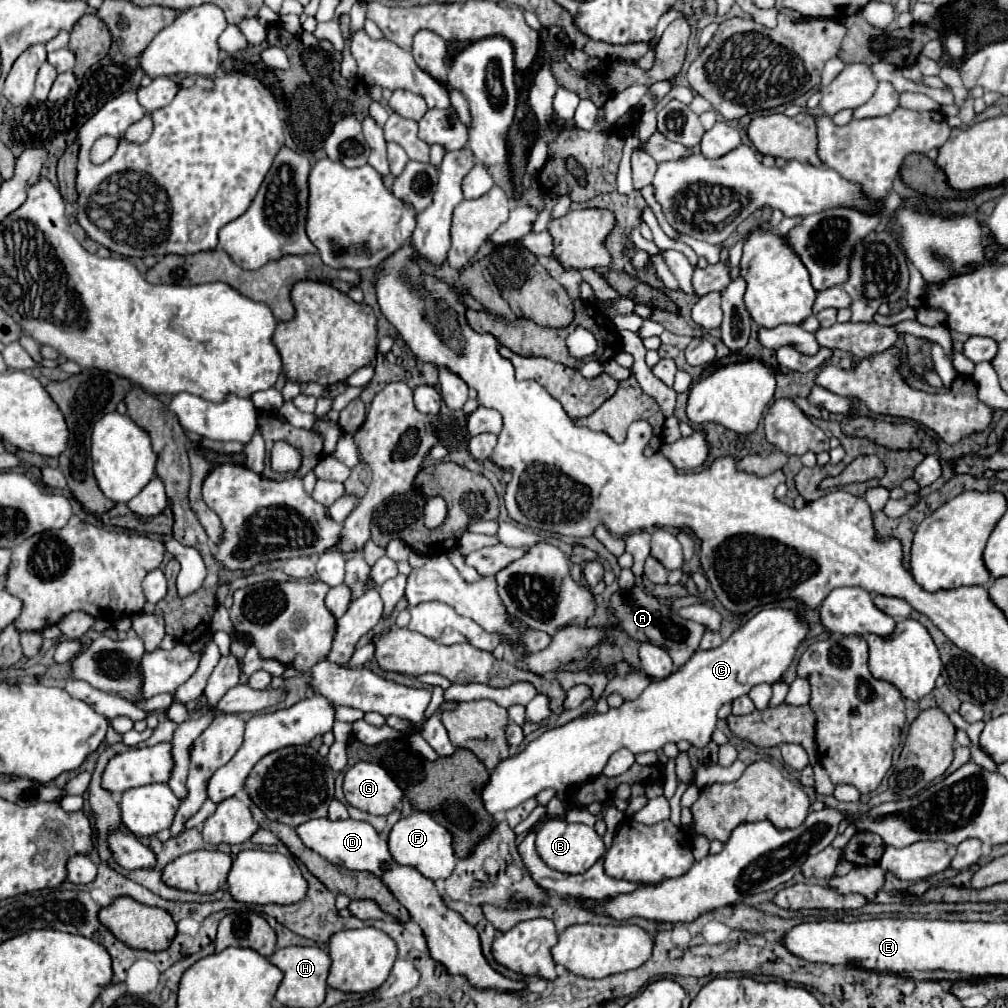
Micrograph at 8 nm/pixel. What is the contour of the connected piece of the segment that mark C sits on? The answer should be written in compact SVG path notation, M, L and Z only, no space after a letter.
M763 609L757 615L753 615L745 625L741 625L737 631L731 633L723 645L709 651L697 651L677 673L671 673L669 677L661 681L651 681L647 689L633 701L625 701L619 709L609 709L607 713L595 713L595 715L583 715L577 717L561 727L545 731L541 737L531 741L521 753L507 757L497 763L493 769L489 781L485 783L481 791L483 807L489 815L495 815L499 811L509 811L523 801L535 797L543 789L555 789L556 792L565 791L570 787L580 786L583 781L589 781L591 777L597 777L611 753L615 753L619 747L627 747L633 753L647 753L657 751L665 743L677 743L681 739L689 741L693 747L703 749L711 741L711 733L715 731L717 723L717 711L725 705L735 701L741 695L747 695L751 687L759 683L775 683L781 679L781 675L787 671L795 657L795 649L805 639L809 631L807 621L801 621L793 609Z

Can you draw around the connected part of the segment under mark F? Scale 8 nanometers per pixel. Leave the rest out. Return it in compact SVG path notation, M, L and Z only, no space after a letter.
M413 811L409 817L399 819L389 833L387 845L395 863L405 865L405 867L415 867L423 877L431 881L447 879L453 873L455 863L457 863L451 835L429 813L423 813L423 811Z

